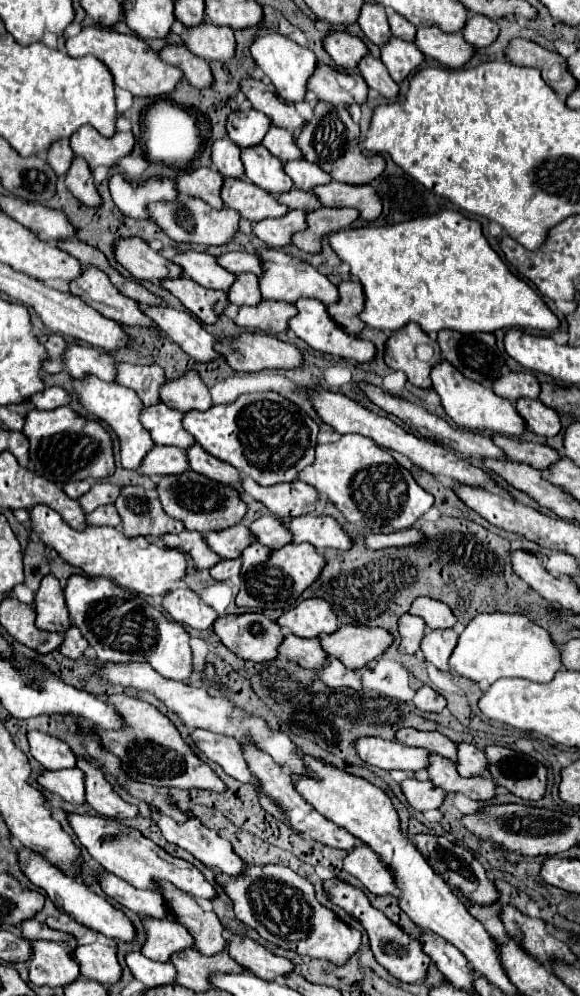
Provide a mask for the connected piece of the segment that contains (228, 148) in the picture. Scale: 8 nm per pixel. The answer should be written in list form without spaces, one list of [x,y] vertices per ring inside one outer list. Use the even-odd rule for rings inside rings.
[[[219,139],[211,145],[211,161],[223,177],[243,177],[243,163],[239,159],[241,149],[231,139]]]

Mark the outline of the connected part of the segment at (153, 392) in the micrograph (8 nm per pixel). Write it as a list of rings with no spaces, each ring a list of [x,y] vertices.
[[[117,365],[117,383],[133,389],[141,401],[151,407],[161,403],[159,389],[165,385],[165,371],[159,365]]]

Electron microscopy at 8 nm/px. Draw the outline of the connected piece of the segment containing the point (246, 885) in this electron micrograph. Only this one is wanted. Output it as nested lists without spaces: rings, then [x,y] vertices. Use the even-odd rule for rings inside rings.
[[[251,865],[241,875],[231,877],[213,869],[215,881],[225,889],[235,905],[235,915],[245,925],[253,927],[265,941],[309,955],[329,959],[331,963],[345,963],[349,955],[359,949],[361,933],[345,925],[331,909],[315,899],[313,885],[283,865]]]

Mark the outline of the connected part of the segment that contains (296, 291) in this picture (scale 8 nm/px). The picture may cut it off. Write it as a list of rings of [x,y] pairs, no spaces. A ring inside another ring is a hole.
[[[259,247],[257,257],[261,259],[261,265],[263,265],[263,273],[259,277],[259,289],[261,289],[263,299],[295,303],[301,297],[311,297],[311,299],[321,301],[323,305],[335,303],[337,287],[325,275],[321,275],[313,265],[309,265],[307,261],[295,259],[295,257],[287,255],[287,253],[283,253],[283,251],[267,249],[267,247]]]

